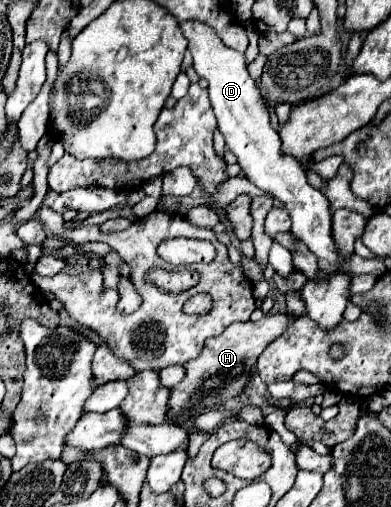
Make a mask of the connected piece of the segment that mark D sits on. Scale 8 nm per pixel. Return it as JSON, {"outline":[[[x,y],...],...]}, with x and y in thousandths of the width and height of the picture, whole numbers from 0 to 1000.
{"outline":[[[509,39],[458,43],[468,71],[483,83],[483,99],[494,107],[494,130],[514,154],[535,162],[535,193],[560,241],[560,256],[575,268],[581,288],[606,308],[632,355],[642,355],[657,371],[693,379],[703,391],[724,398],[734,418],[744,422],[749,446],[744,458],[760,473],[770,473],[806,505],[816,533],[831,536],[831,548],[882,536],[872,525],[893,513],[893,505],[872,505],[852,465],[847,465],[847,410],[831,387],[785,359],[785,339],[770,331],[749,308],[719,304],[719,276],[708,256],[698,256],[688,241],[683,205],[657,178],[647,154],[632,142],[621,103],[581,95],[545,55]]]}

